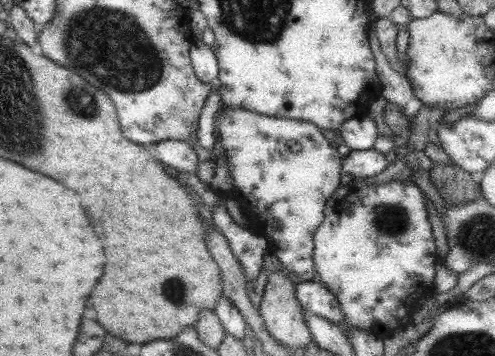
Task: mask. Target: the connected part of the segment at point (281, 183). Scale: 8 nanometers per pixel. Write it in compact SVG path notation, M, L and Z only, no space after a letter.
M222 105L215 117L215 129L225 149L226 165L233 180L226 197L235 199L244 215L250 219L250 227L270 240L270 250L284 269L297 273L306 281L315 275L313 252L314 233L323 223L325 211L341 194L343 157L336 145L329 142L321 130L307 121L267 117L246 109Z

